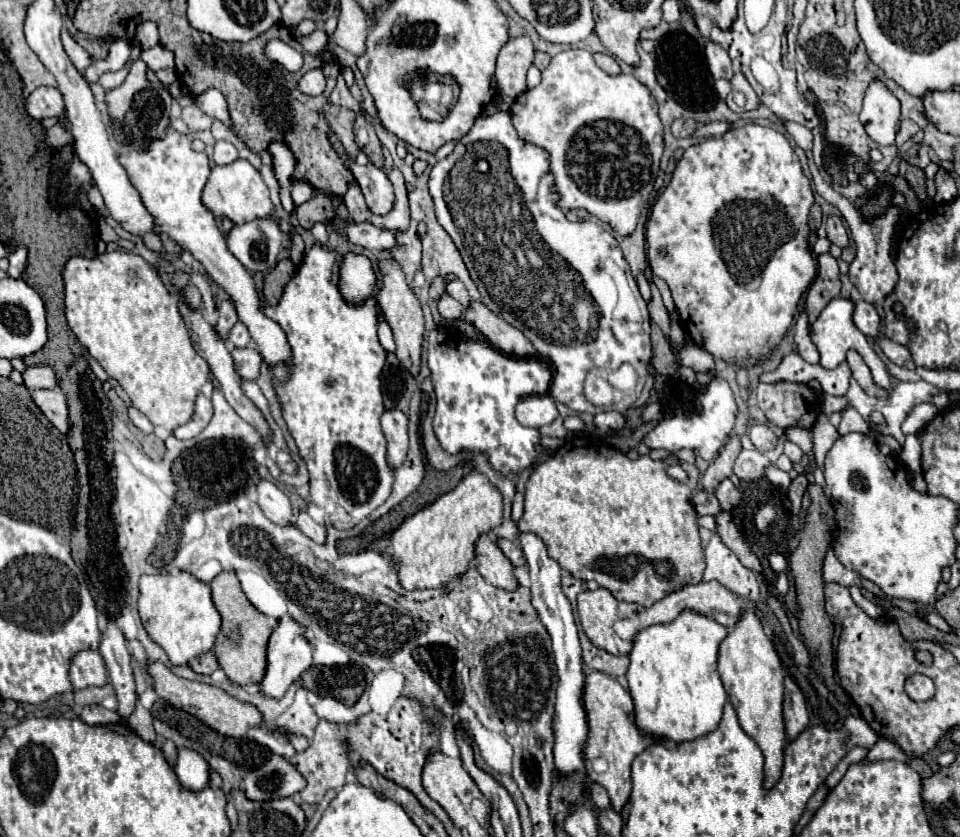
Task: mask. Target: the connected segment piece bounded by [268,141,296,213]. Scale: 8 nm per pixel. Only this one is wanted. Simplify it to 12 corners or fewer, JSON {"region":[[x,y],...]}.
{"region":[[272,141],[274,177],[288,213],[296,209],[290,197],[296,159],[284,141]]}

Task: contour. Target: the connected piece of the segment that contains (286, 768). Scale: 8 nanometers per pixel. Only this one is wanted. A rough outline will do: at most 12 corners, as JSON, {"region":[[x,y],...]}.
{"region":[[272,753],[240,785],[248,799],[268,801],[304,789],[290,759]]}

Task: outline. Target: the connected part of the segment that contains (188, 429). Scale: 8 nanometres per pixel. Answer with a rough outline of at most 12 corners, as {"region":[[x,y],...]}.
{"region":[[208,395],[196,397],[192,419],[174,429],[178,439],[196,437],[212,419]]}

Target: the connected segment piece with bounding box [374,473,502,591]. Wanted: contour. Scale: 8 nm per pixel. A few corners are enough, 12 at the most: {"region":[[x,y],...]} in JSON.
{"region":[[482,473],[410,515],[386,539],[406,591],[466,573],[500,523]]}

